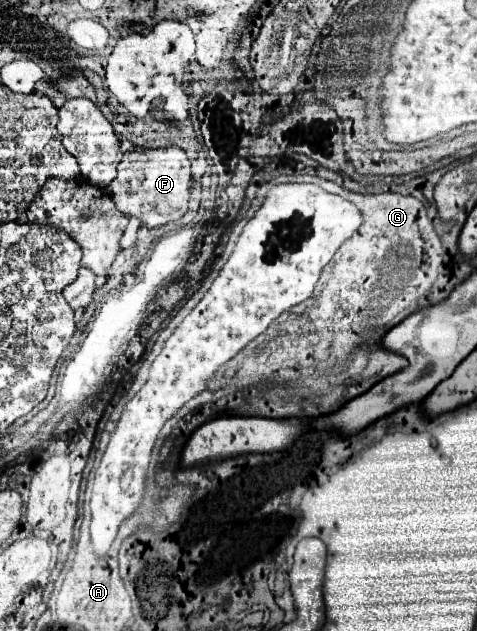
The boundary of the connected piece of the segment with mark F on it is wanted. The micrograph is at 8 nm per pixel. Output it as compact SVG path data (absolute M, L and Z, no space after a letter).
M176 145L162 149L134 149L124 153L124 159L118 167L118 177L108 185L108 193L118 211L122 211L128 219L138 219L148 227L158 227L162 223L180 219L188 211L190 189L190 161Z

